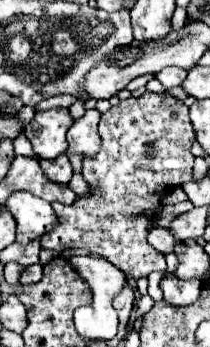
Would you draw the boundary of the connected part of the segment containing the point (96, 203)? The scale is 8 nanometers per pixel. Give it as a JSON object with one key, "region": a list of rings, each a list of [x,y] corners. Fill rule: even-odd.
{"region":[[[146,92],[140,98],[128,98],[118,106],[112,106],[102,114],[98,130],[102,148],[94,158],[84,160],[82,168],[82,176],[90,186],[90,196],[76,198],[70,206],[52,204],[58,224],[42,234],[42,248],[58,254],[68,248],[86,248],[94,256],[108,258],[132,278],[166,270],[164,256],[144,240],[146,228],[152,224],[164,194],[176,184],[186,182],[186,178],[192,178],[194,156],[190,148],[194,130],[188,118],[188,108],[182,100],[172,96]],[[184,172],[190,172],[190,176]]]}

